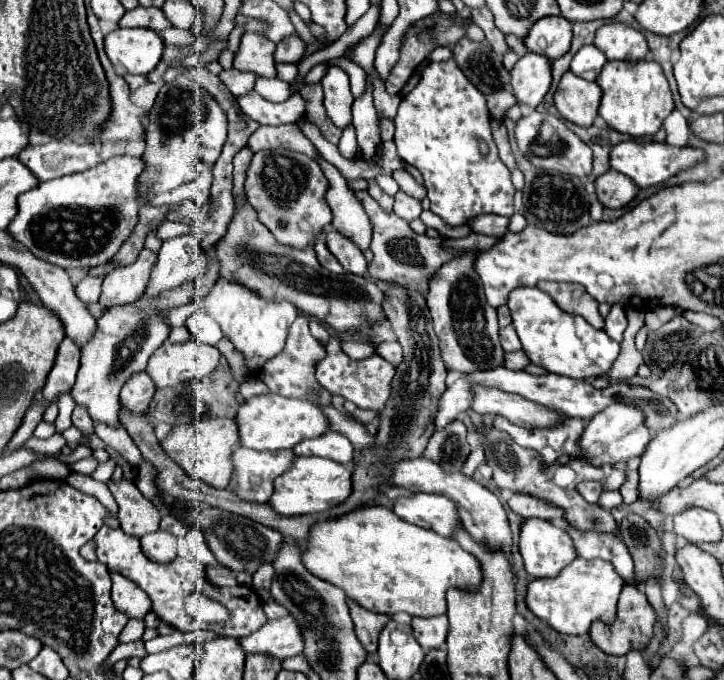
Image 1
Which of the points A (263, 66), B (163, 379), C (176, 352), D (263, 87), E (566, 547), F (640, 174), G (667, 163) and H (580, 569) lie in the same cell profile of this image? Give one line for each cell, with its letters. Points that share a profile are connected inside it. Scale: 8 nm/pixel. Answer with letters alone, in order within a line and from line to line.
A
B C
D
E
F G
H

